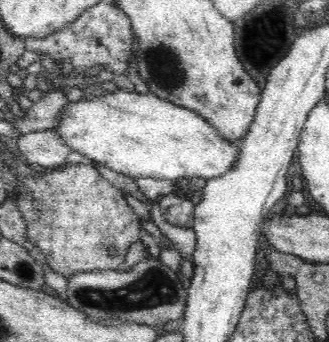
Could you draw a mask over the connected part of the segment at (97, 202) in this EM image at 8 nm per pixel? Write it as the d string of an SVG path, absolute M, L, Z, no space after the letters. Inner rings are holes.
M65 164L55 170L43 171L41 177L19 176L16 205L26 220L26 236L46 255L48 266L71 278L80 271L122 270L127 250L139 240L140 218L129 206L122 192L109 184L93 164Z

